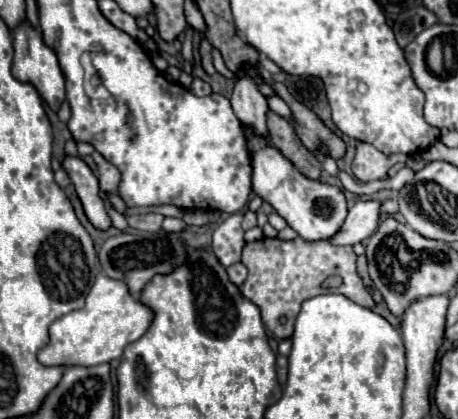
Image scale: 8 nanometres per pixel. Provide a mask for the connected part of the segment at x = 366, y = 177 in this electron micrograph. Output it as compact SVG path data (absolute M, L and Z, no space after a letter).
M358 142L356 156L352 160L352 172L360 182L372 182L386 178L386 172L396 162L404 162L406 156L386 156L366 142Z

